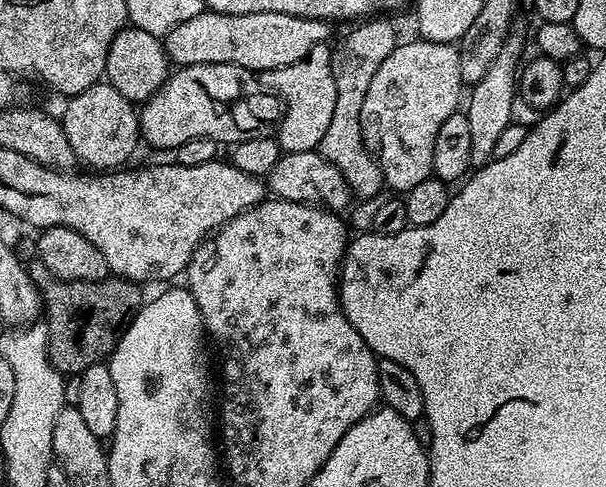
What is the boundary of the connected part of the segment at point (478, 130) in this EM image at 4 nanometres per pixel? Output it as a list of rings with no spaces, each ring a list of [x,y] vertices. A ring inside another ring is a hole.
[[[517,33],[510,34],[502,51],[495,57],[495,61],[491,62],[486,75],[479,82],[472,84],[470,91],[473,92],[470,95],[468,92],[463,110],[471,132],[471,164],[474,168],[483,167],[493,159],[495,145],[499,142],[503,129],[507,129],[507,125],[514,122],[513,102],[518,102],[519,99],[519,68],[522,66],[521,59],[517,56],[520,51],[520,37]]]

